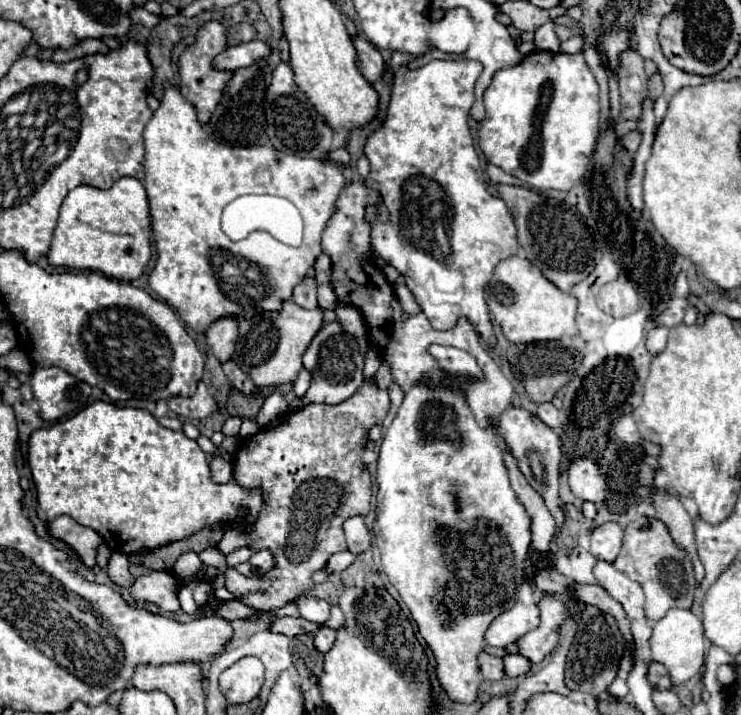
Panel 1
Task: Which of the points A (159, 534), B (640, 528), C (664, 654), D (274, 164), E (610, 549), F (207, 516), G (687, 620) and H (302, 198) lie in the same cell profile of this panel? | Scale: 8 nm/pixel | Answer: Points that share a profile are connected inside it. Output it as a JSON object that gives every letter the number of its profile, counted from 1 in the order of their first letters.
{"A":1,"B":2,"C":3,"D":4,"E":5,"F":1,"G":3,"H":4}

